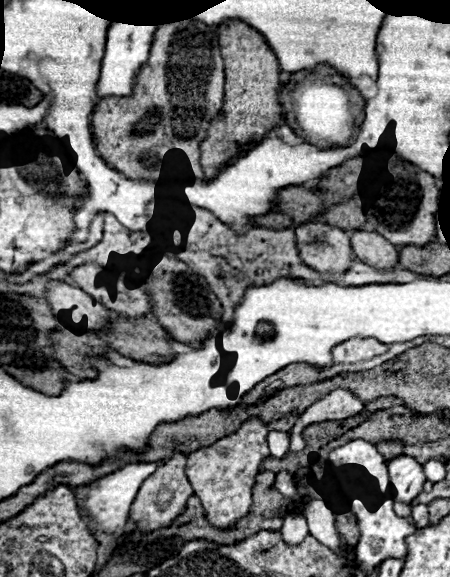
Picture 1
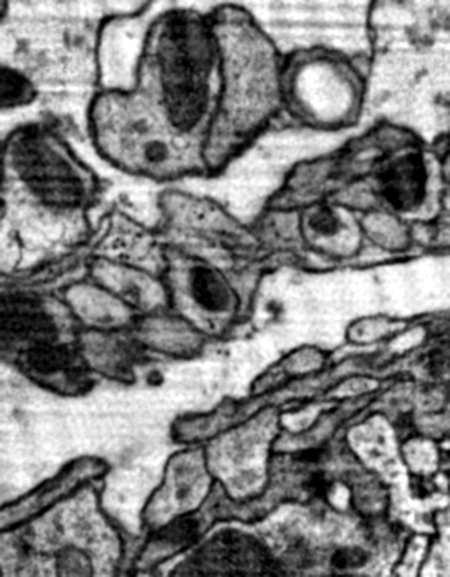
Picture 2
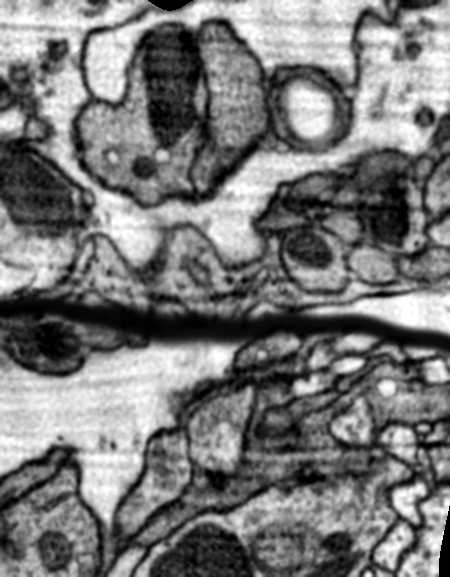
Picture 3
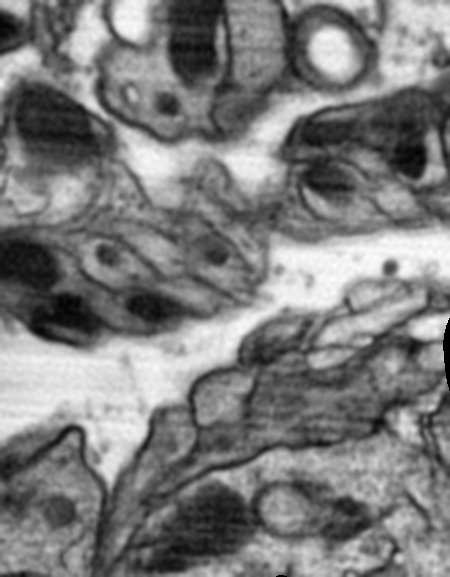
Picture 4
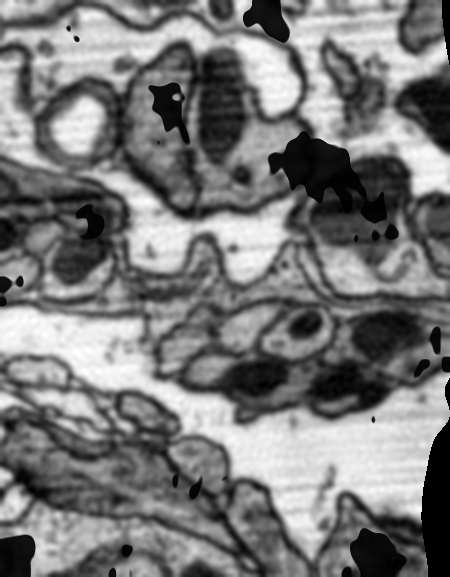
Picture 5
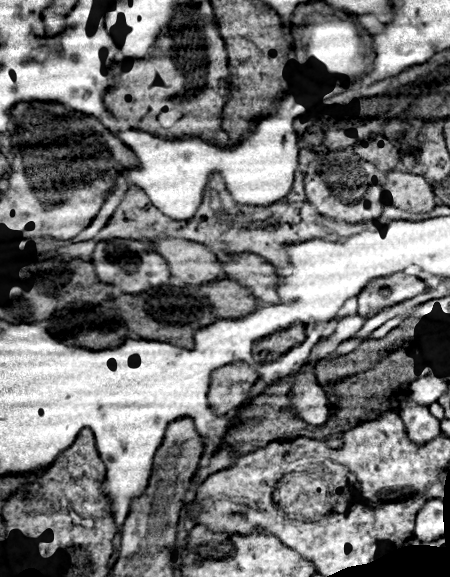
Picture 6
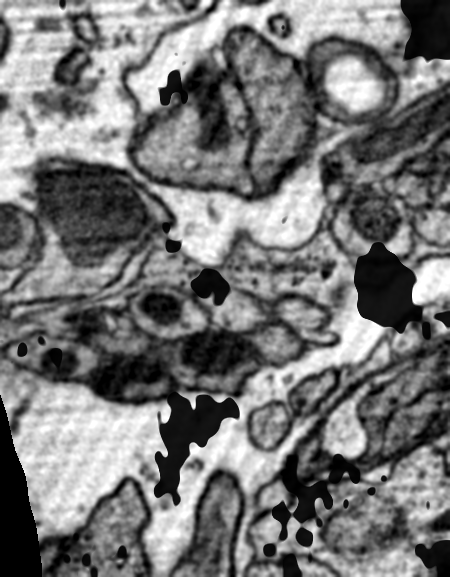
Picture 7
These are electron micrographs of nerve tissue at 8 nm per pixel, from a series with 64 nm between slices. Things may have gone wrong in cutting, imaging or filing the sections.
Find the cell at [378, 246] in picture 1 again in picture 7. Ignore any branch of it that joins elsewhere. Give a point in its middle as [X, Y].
[439, 226]

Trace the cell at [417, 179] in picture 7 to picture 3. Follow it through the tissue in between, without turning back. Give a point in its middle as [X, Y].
[345, 225]

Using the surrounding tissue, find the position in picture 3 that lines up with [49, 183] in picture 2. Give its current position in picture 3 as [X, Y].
[31, 196]

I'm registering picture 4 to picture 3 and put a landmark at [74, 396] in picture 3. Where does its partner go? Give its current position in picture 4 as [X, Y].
[81, 364]

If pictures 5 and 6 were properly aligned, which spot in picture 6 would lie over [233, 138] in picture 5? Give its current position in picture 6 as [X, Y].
[175, 64]

